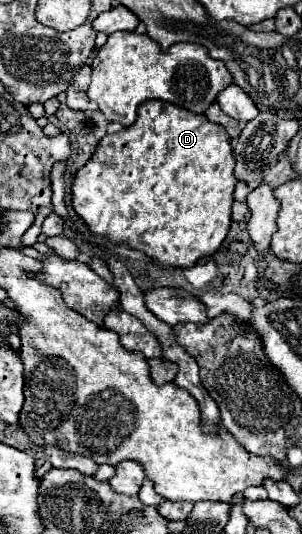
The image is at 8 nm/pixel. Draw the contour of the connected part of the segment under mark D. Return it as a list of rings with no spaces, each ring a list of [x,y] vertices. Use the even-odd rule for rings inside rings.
[[[145,101],[137,111],[137,121],[133,123],[133,127],[125,127],[115,135],[105,135],[101,139],[101,143],[97,145],[97,151],[93,153],[93,157],[77,171],[77,175],[73,179],[73,187],[71,187],[71,193],[73,193],[73,203],[71,205],[73,205],[75,213],[85,221],[85,225],[89,227],[89,231],[93,235],[101,235],[101,237],[105,237],[109,241],[115,241],[115,243],[127,243],[129,247],[145,253],[153,263],[157,263],[163,269],[167,269],[167,267],[187,269],[187,267],[193,267],[201,257],[213,255],[219,249],[219,245],[223,243],[223,239],[229,231],[233,187],[235,187],[235,181],[237,181],[235,175],[233,175],[233,169],[235,169],[235,157],[233,157],[233,149],[231,149],[229,135],[225,133],[225,129],[213,125],[211,121],[205,121],[203,115],[189,113],[189,111],[185,111],[181,107],[175,107],[171,103]]]

